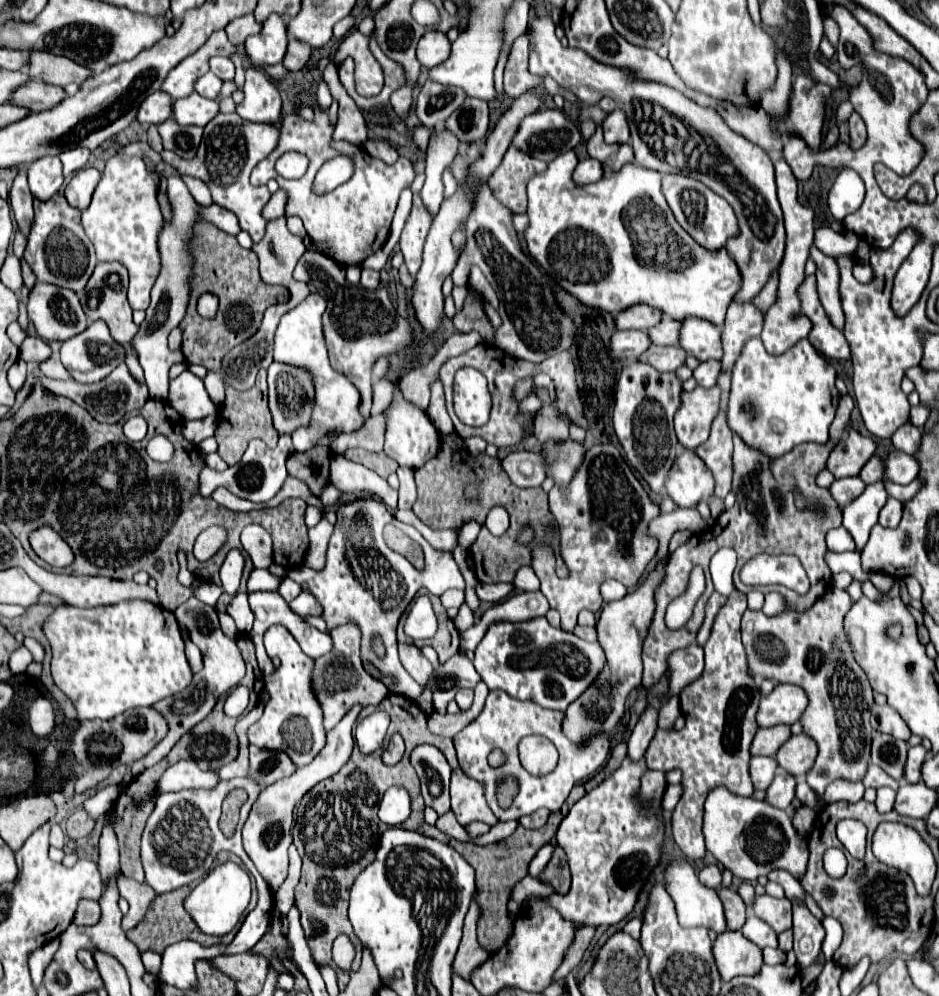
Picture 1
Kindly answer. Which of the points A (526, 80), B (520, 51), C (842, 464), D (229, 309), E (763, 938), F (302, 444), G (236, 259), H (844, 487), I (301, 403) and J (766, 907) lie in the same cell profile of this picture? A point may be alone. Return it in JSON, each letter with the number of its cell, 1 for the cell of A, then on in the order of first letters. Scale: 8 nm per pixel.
{"A":1,"B":1,"C":2,"D":3,"E":4,"F":5,"G":3,"H":6,"I":7,"J":8}

